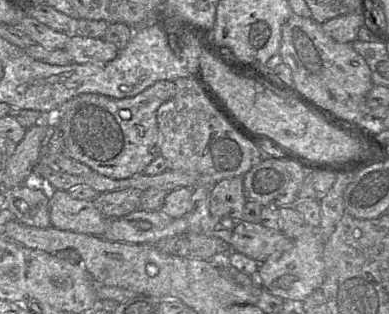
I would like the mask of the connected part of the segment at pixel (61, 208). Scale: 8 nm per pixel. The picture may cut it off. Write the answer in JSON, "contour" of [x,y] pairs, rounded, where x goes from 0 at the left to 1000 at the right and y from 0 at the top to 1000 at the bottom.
{"contour":[[[165,605],[126,608],[131,720],[242,752],[262,752],[285,697],[270,694],[239,640],[193,634]]]}

